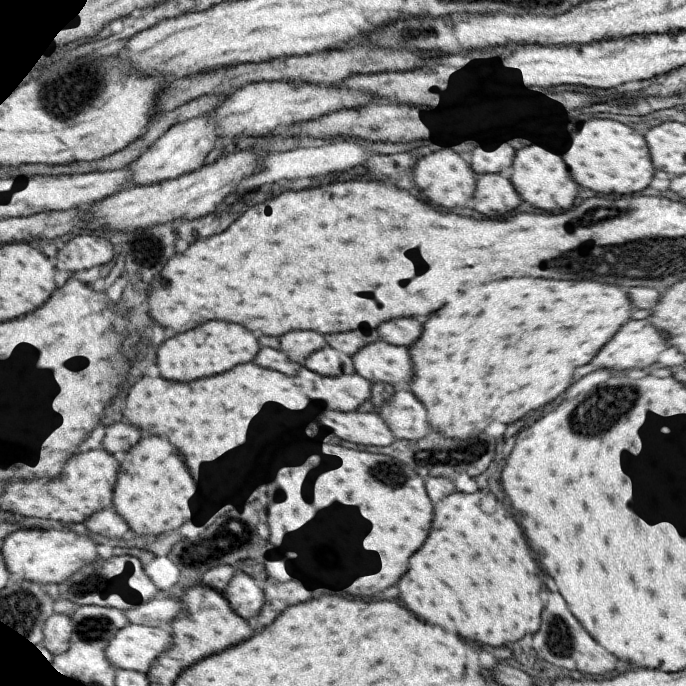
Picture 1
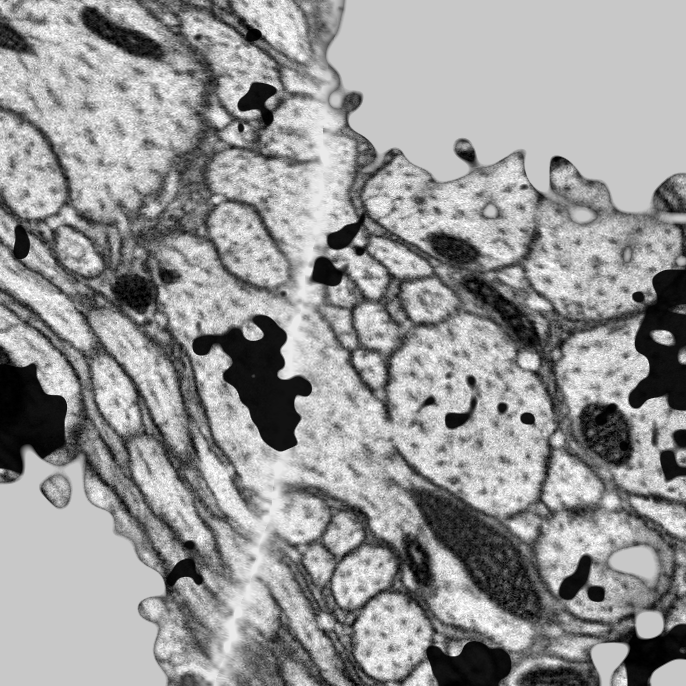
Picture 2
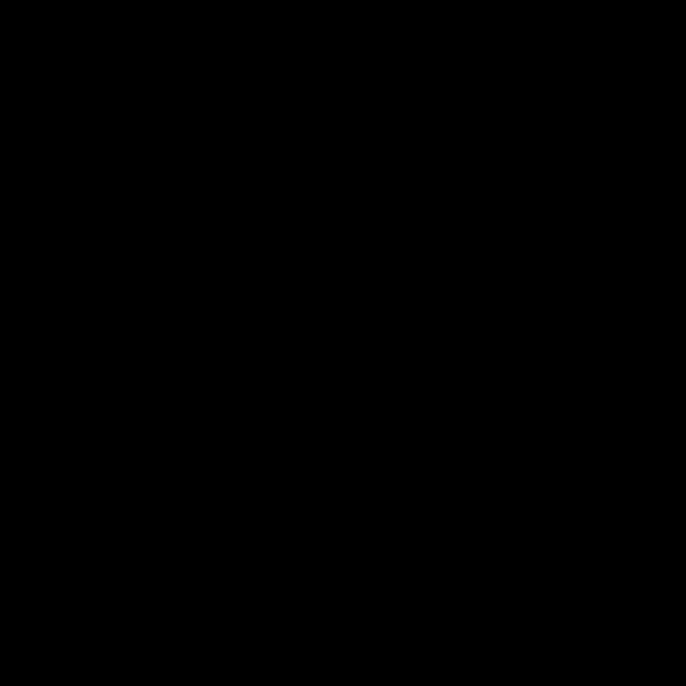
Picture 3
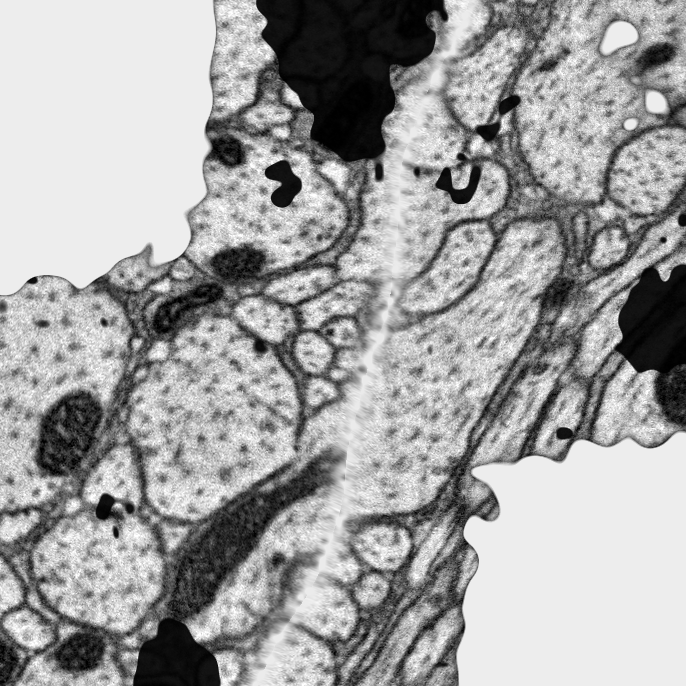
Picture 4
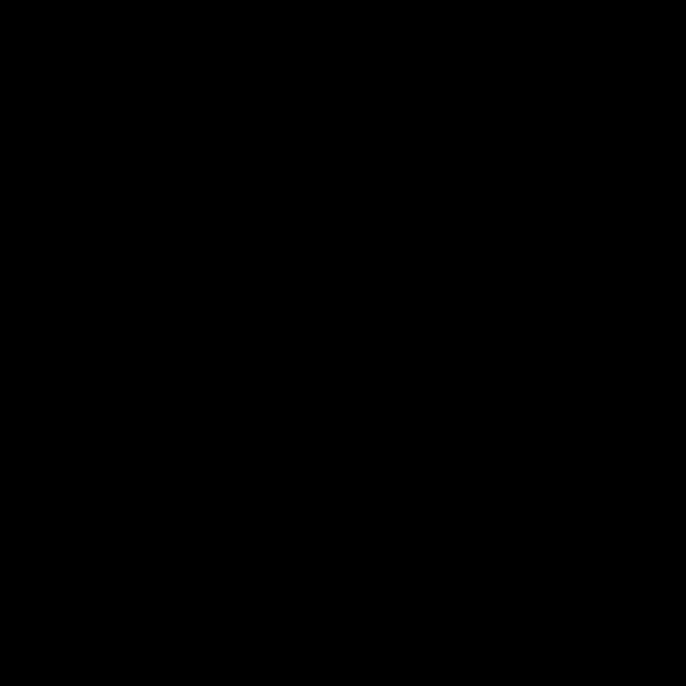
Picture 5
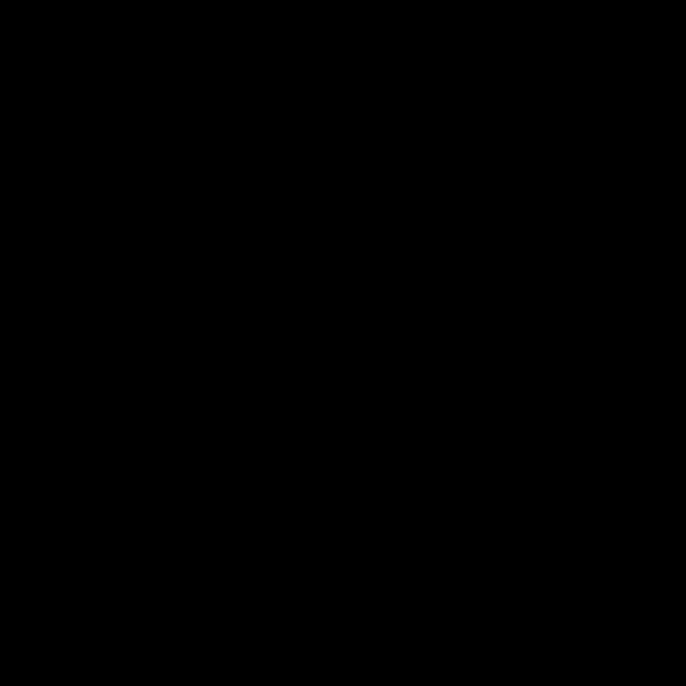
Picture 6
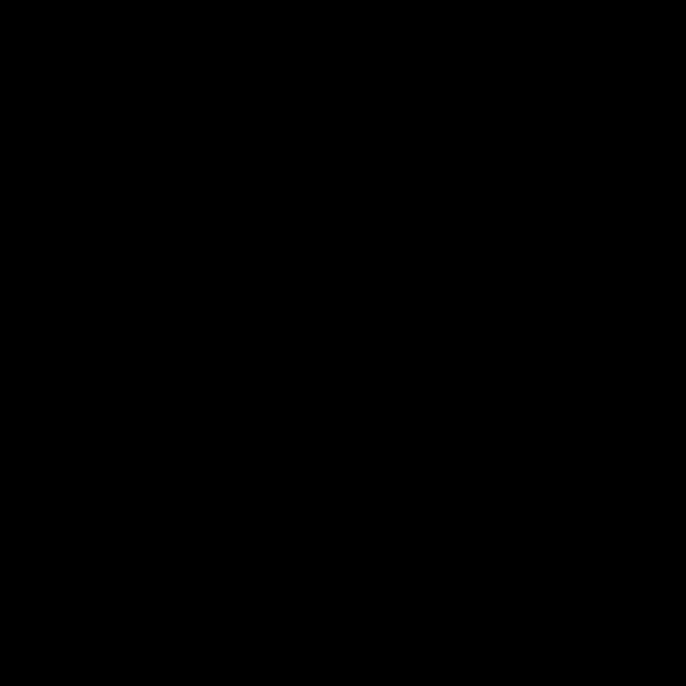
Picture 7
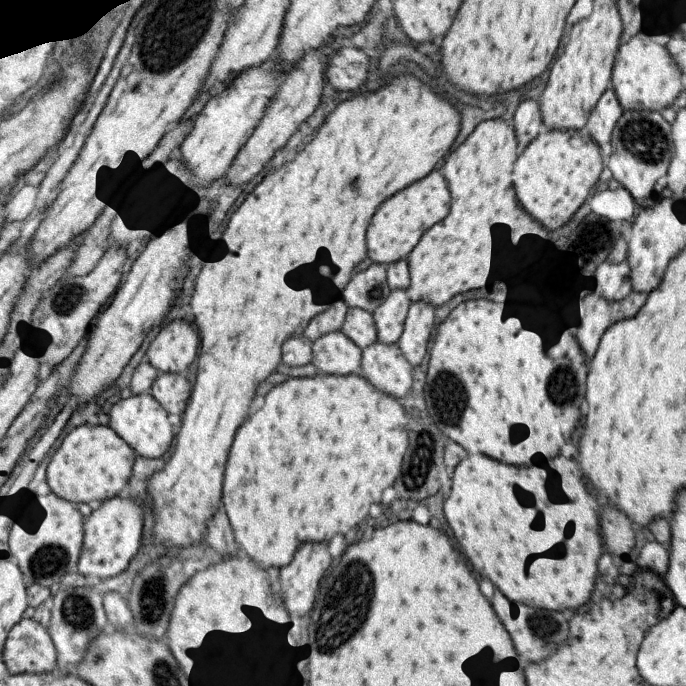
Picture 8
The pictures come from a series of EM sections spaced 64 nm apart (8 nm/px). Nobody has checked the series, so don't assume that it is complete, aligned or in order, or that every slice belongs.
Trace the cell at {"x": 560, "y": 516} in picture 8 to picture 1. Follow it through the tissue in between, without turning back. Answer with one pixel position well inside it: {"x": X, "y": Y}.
{"x": 481, "y": 576}

